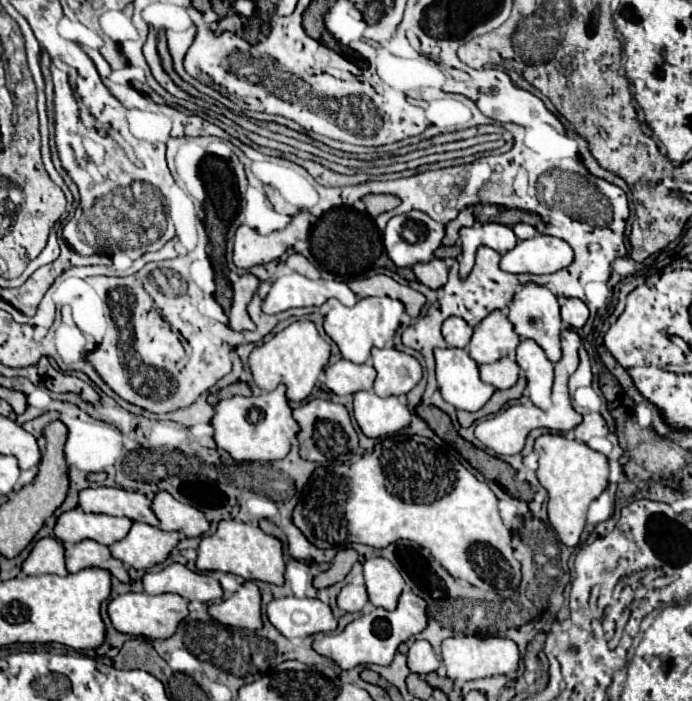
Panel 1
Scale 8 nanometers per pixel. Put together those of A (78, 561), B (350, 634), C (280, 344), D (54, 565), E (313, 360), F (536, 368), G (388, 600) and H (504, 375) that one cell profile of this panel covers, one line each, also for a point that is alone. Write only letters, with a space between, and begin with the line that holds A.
A
B
C E
D
F
G
H

